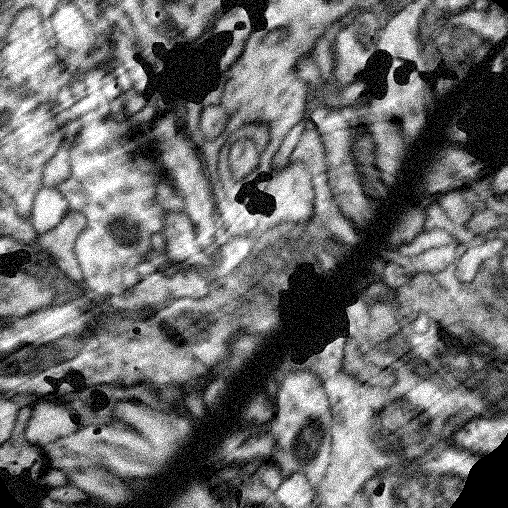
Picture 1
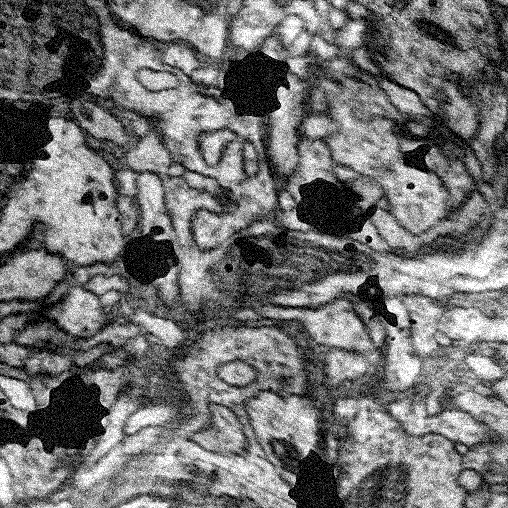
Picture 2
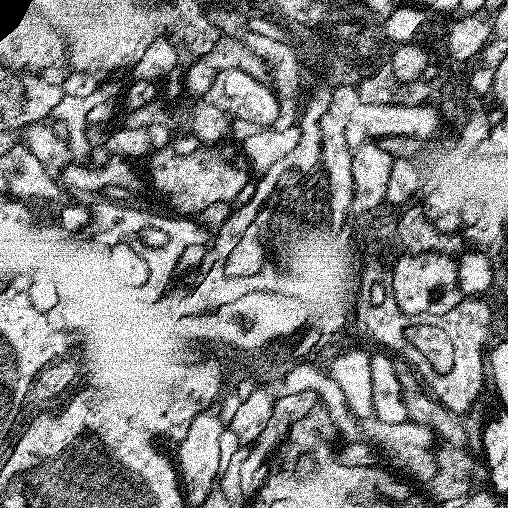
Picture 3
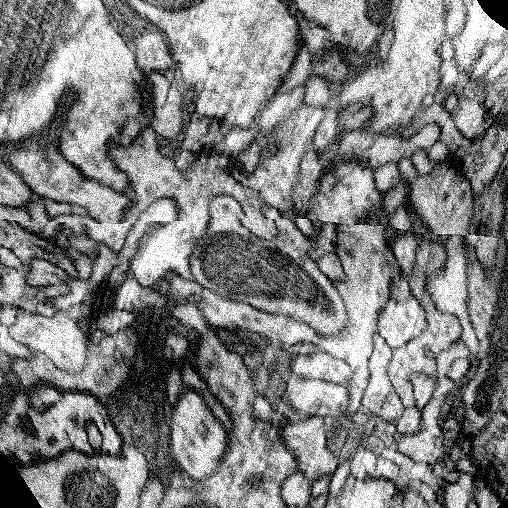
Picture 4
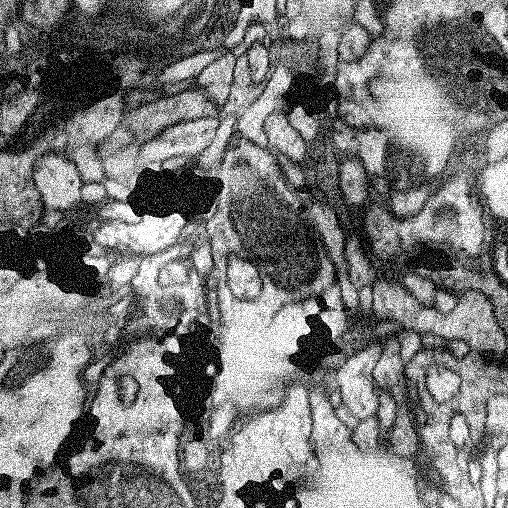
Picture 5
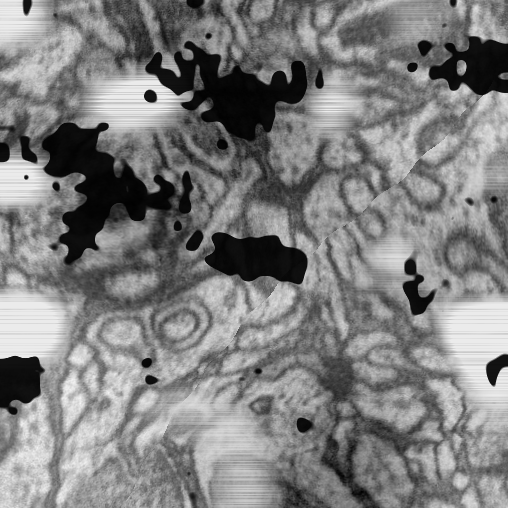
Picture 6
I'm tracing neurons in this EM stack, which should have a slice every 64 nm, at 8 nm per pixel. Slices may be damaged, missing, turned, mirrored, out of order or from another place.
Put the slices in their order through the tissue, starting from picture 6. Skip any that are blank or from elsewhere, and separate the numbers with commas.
6, 1, 2, 3, 5, 4

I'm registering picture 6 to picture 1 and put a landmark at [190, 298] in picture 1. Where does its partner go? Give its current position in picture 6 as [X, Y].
[214, 178]

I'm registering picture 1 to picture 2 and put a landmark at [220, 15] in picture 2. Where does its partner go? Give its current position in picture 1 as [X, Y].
[172, 15]

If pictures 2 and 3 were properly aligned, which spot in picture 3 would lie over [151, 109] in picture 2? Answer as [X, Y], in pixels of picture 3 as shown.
[74, 310]

